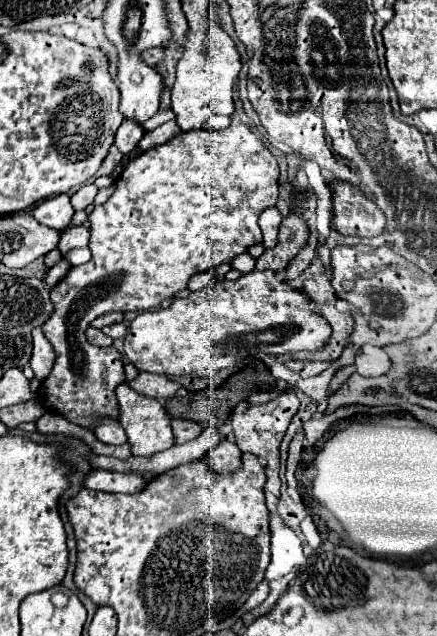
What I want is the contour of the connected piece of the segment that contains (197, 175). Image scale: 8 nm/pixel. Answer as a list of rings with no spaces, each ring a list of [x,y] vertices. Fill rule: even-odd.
[[[233,119],[231,125],[227,129],[221,129],[221,131],[211,131],[211,129],[201,129],[201,131],[189,131],[189,133],[179,133],[177,137],[173,137],[171,141],[159,145],[159,147],[153,147],[153,149],[147,149],[145,153],[141,153],[139,157],[135,157],[127,167],[125,171],[121,173],[121,177],[117,179],[117,187],[113,191],[113,195],[99,207],[93,209],[93,213],[89,215],[89,223],[91,223],[91,243],[89,243],[89,249],[93,253],[91,261],[85,263],[85,265],[77,265],[77,267],[71,267],[71,271],[65,275],[63,281],[59,281],[53,289],[51,289],[51,299],[53,299],[53,305],[55,305],[55,311],[53,315],[49,317],[49,321],[43,325],[43,333],[45,337],[49,339],[49,343],[53,345],[55,353],[57,353],[57,359],[55,359],[55,365],[53,365],[53,371],[51,375],[43,381],[41,385],[41,391],[39,391],[39,397],[41,397],[41,403],[45,405],[47,411],[57,411],[59,415],[67,417],[69,421],[75,421],[83,427],[89,427],[93,429],[95,427],[95,421],[97,421],[97,415],[111,415],[111,417],[117,417],[119,415],[119,407],[117,407],[117,399],[115,399],[115,387],[121,385],[125,381],[125,371],[123,371],[123,355],[117,351],[117,349],[101,349],[101,347],[95,347],[91,343],[87,343],[85,339],[85,329],[89,327],[89,323],[101,315],[101,313],[107,313],[107,311],[145,311],[145,309],[155,309],[161,305],[163,299],[175,295],[177,291],[185,289],[189,277],[193,277],[195,273],[199,271],[207,271],[219,263],[231,263],[233,257],[241,255],[247,251],[247,247],[255,245],[255,243],[261,243],[261,229],[257,225],[257,219],[259,215],[267,209],[267,207],[273,207],[277,203],[277,181],[279,181],[279,167],[277,167],[277,161],[275,157],[271,155],[271,151],[251,133],[251,129],[239,121],[239,119]]]

